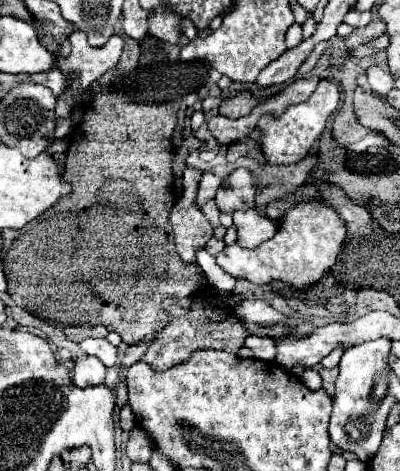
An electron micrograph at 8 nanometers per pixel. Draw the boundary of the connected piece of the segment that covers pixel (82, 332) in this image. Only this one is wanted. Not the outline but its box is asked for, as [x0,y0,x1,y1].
[64,326,109,343]

